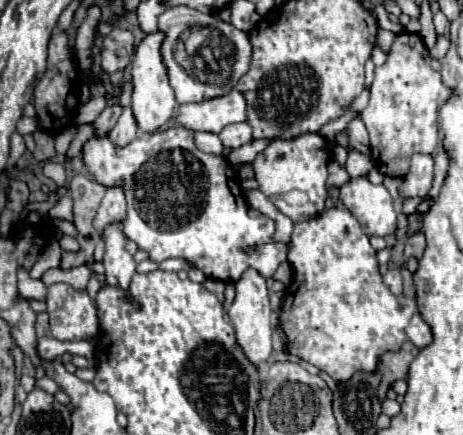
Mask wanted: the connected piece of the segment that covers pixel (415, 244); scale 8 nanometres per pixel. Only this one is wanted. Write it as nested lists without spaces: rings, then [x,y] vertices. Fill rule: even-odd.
[[[417,232],[417,236],[407,240],[407,244],[405,244],[405,256],[417,256],[417,258],[421,258],[423,246],[425,246],[423,244],[423,236],[421,236],[421,232]]]

